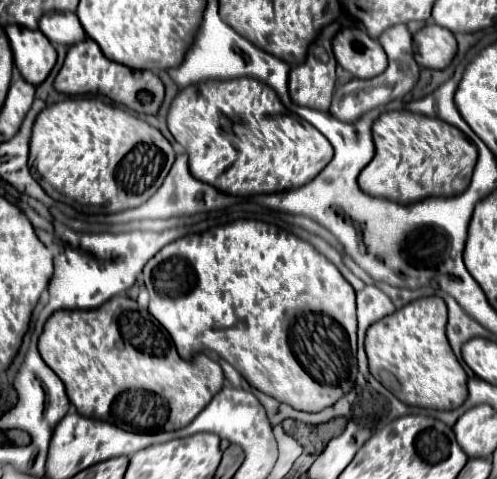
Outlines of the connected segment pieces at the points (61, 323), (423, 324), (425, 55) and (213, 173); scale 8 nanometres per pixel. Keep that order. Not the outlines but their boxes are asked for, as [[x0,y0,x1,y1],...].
[[39,295,223,433],[365,297,467,411],[413,23,457,69],[167,77,331,195]]

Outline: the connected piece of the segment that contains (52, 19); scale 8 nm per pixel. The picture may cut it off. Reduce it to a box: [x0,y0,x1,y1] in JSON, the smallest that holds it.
[39,13,87,45]

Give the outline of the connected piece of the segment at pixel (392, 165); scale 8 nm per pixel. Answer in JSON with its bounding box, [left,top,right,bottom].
[359,111,477,205]

